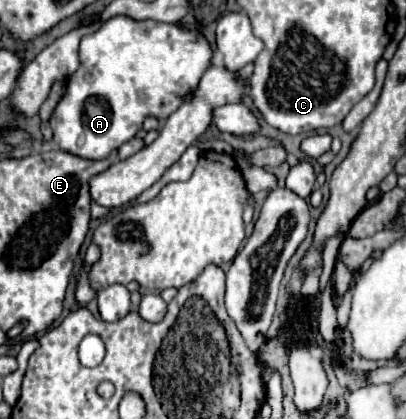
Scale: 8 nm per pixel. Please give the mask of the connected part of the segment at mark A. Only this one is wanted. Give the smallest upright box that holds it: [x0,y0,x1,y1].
[50,16,214,160]

